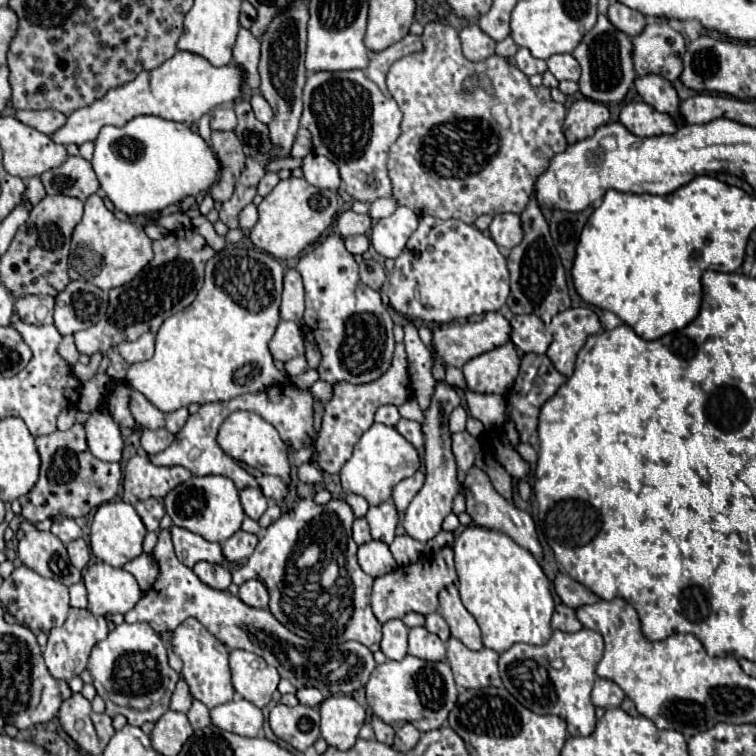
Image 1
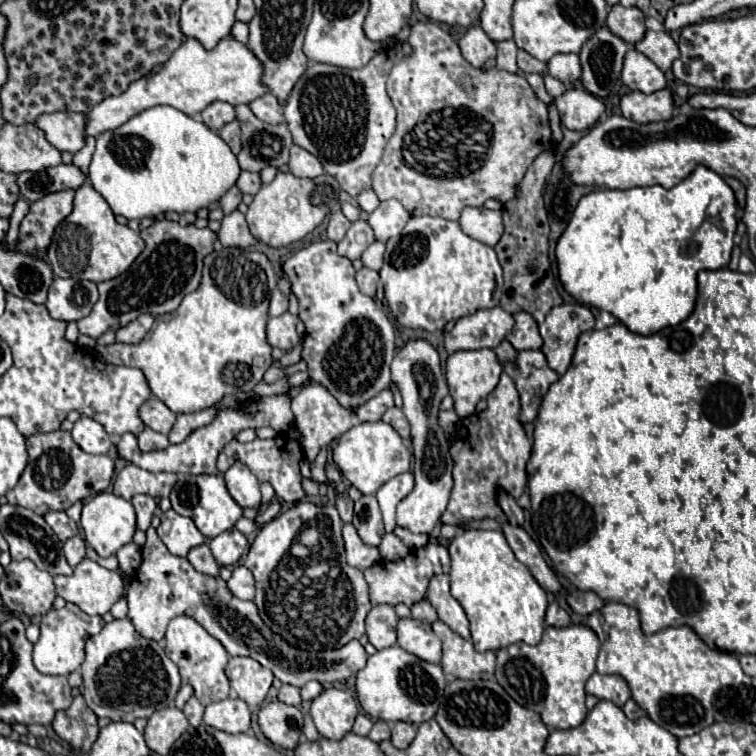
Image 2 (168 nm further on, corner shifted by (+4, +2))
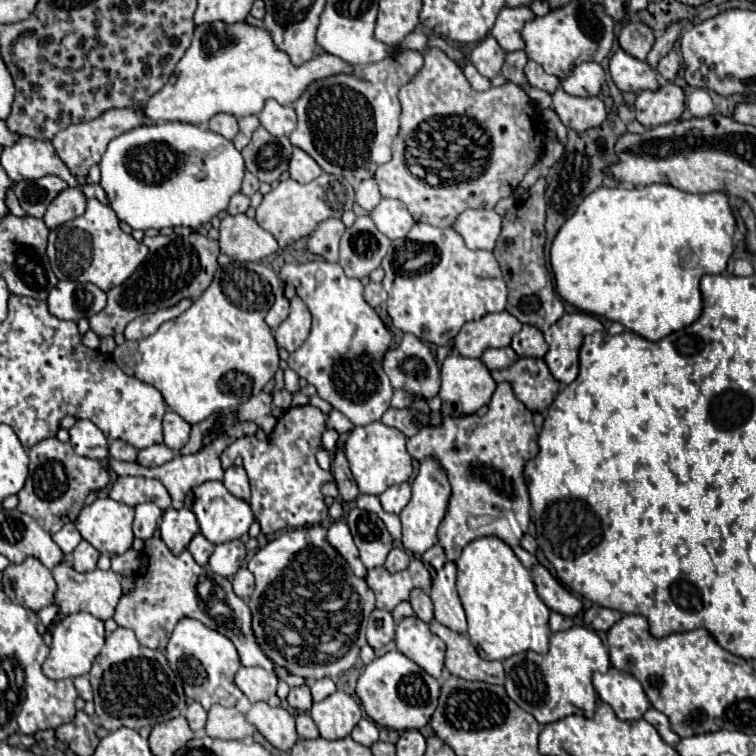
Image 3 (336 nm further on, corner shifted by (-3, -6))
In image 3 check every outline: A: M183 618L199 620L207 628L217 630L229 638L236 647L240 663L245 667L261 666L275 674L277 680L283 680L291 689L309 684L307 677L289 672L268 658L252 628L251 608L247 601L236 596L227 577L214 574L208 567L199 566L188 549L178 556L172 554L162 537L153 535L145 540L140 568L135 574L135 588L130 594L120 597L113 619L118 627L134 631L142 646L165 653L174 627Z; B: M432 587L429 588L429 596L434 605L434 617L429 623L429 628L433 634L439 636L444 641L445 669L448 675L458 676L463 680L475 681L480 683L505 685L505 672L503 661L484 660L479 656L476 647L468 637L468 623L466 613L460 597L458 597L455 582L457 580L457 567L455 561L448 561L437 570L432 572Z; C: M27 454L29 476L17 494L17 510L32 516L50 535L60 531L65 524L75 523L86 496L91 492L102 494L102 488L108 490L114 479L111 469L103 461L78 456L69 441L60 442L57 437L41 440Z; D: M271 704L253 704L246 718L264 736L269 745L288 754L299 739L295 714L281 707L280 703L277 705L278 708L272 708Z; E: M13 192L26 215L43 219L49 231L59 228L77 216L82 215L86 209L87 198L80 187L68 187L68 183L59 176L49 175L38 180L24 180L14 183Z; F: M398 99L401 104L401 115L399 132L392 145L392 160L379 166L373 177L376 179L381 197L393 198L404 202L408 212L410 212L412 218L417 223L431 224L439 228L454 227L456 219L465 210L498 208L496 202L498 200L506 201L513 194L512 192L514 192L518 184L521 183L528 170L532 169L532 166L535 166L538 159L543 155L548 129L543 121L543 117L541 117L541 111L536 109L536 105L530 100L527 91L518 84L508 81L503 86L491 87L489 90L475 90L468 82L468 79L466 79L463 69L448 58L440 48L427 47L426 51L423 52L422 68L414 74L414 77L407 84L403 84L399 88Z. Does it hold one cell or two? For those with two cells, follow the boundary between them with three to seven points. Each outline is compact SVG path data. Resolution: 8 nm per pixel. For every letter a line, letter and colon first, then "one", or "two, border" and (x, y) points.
A: one
B: two, border (435, 619), (452, 630), (466, 635)
C: one
D: one
E: two, border (68, 187), (46, 207), (43, 218)
F: one

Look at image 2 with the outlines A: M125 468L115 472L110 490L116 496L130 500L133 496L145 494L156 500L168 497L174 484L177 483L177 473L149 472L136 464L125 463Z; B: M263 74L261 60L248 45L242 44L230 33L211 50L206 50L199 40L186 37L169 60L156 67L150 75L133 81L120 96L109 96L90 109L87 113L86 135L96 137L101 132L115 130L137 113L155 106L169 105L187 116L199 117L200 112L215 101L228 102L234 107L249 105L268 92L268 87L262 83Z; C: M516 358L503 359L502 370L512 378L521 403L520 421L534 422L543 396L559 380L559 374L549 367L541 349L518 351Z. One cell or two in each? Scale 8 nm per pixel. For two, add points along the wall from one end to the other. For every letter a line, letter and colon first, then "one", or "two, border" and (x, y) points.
A: one
B: one
C: one

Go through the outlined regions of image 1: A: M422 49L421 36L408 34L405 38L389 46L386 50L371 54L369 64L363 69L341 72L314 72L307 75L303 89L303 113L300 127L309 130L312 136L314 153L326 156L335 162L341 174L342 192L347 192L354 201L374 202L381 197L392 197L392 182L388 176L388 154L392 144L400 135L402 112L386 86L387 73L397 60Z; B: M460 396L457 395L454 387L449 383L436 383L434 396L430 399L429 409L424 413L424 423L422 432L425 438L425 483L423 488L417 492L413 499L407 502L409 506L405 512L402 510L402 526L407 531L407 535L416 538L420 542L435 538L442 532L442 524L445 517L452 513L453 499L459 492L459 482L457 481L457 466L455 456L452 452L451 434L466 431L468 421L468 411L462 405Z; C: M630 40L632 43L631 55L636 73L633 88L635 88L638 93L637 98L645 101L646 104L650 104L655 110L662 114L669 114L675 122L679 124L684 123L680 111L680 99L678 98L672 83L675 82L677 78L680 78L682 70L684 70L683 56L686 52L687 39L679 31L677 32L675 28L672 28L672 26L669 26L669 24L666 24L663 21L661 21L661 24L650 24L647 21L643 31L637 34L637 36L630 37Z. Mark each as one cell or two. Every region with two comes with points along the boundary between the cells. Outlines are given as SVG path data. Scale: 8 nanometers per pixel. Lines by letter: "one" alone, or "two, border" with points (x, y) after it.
A: one
B: two, border (461, 405), (455, 407), (448, 416), (447, 427), (452, 432)
C: two, border (636, 77), (641, 77), (649, 72), (655, 72), (663, 75), (671, 83)

